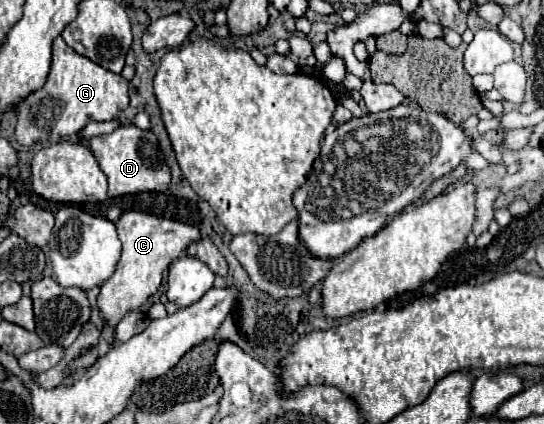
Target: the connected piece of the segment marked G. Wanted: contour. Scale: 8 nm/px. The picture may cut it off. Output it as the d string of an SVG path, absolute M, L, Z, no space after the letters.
M56 37L52 47L52 67L46 83L16 105L16 141L26 147L40 141L56 143L78 133L90 121L116 119L126 107L128 81L122 75L100 67L88 57L78 55L64 43L62 37Z

